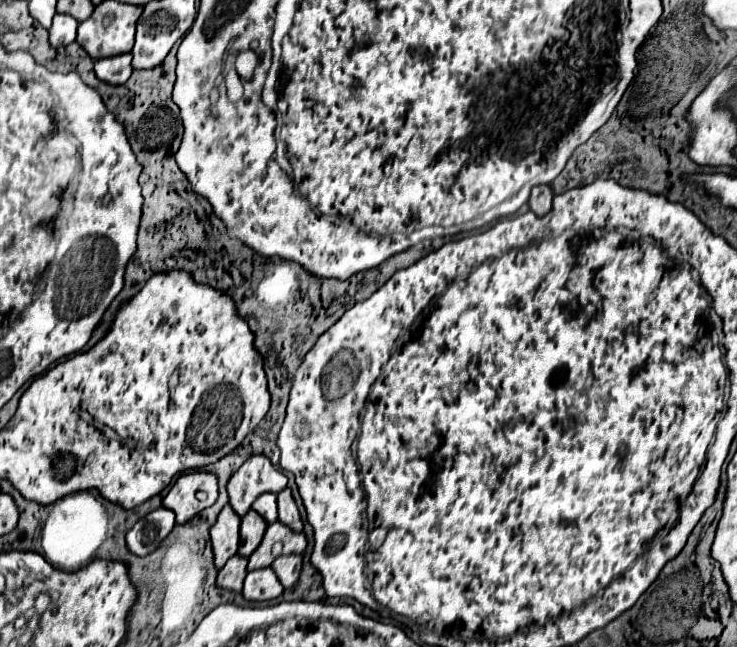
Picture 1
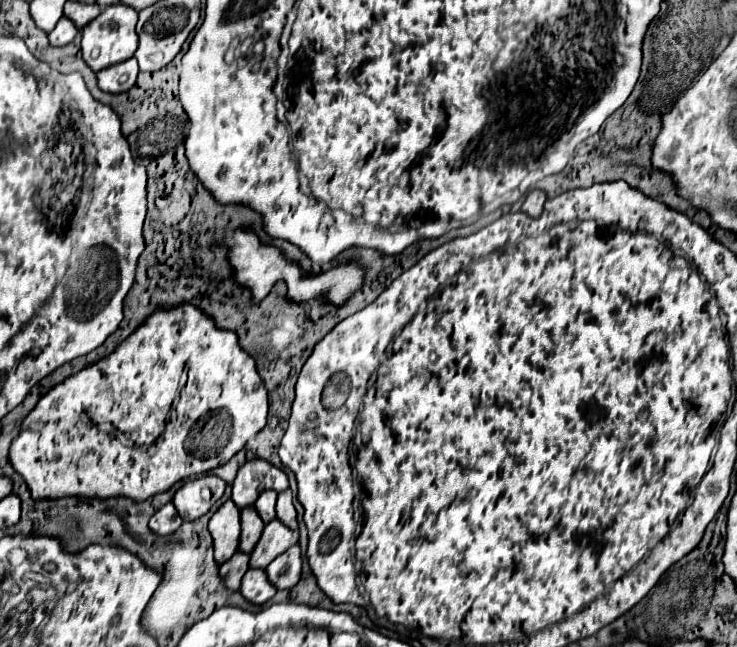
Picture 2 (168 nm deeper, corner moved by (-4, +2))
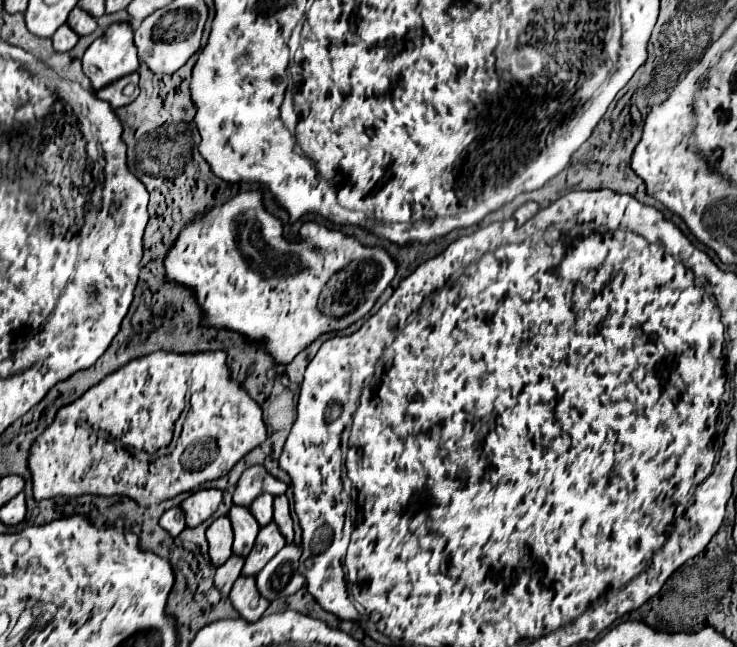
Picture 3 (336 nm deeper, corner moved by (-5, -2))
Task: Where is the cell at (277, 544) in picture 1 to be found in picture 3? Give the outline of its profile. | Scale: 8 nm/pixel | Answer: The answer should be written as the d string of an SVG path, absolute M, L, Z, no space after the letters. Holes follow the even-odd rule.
M268 523L266 527L260 529L258 539L254 549L250 551L250 555L246 557L246 565L242 569L242 575L256 575L260 573L260 569L264 569L264 565L286 545L280 529L276 523Z

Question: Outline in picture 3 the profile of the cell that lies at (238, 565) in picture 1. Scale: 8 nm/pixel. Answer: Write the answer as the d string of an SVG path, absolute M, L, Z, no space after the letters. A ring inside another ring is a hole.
M232 555L224 565L220 565L216 569L216 577L214 577L214 585L220 589L220 593L230 595L230 589L234 585L234 581L240 577L244 567L244 557Z

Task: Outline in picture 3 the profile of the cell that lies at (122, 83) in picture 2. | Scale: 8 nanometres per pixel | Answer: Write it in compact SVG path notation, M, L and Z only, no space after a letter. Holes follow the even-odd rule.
M130 73L106 87L98 89L96 97L102 101L108 101L112 105L112 109L132 103L138 97L138 73Z

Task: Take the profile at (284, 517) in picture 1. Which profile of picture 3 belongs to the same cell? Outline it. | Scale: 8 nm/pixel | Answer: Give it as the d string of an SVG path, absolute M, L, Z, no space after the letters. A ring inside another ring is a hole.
M278 495L274 499L274 523L280 527L280 533L286 537L286 541L292 543L292 539L294 539L294 521L292 521L292 515L290 515L286 495Z

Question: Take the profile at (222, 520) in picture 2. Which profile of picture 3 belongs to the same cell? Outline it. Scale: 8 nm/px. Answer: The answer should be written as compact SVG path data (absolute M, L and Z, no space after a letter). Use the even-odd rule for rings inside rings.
M218 517L206 531L206 539L210 543L210 561L214 567L220 567L222 563L228 561L228 557L232 555L232 539L234 539L234 531L232 531L232 523L228 517Z

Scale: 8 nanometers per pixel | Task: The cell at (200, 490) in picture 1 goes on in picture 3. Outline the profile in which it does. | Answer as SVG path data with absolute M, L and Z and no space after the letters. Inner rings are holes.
M200 489L194 491L190 497L182 501L182 511L186 517L188 527L196 527L204 523L220 505L222 501L222 491L220 489Z

